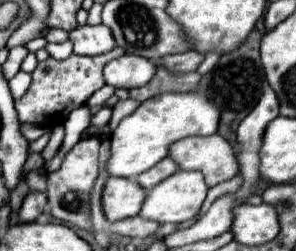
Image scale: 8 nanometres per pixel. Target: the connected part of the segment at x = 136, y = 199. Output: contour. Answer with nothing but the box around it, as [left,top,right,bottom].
[102,178,146,222]

